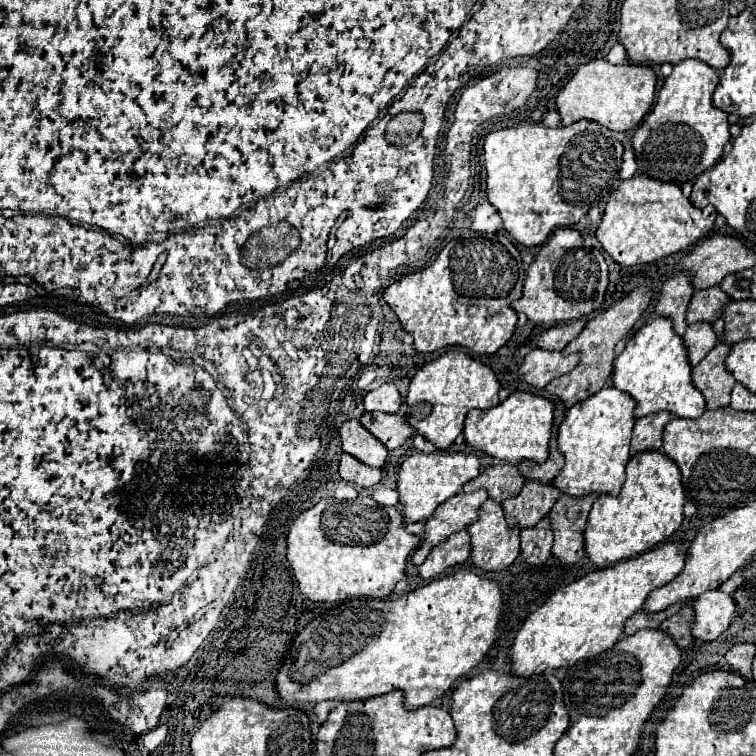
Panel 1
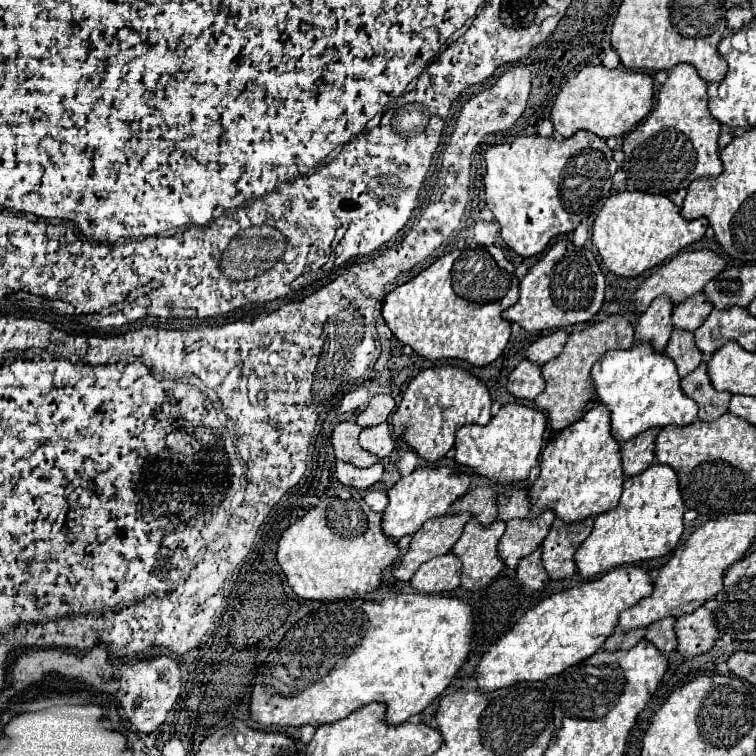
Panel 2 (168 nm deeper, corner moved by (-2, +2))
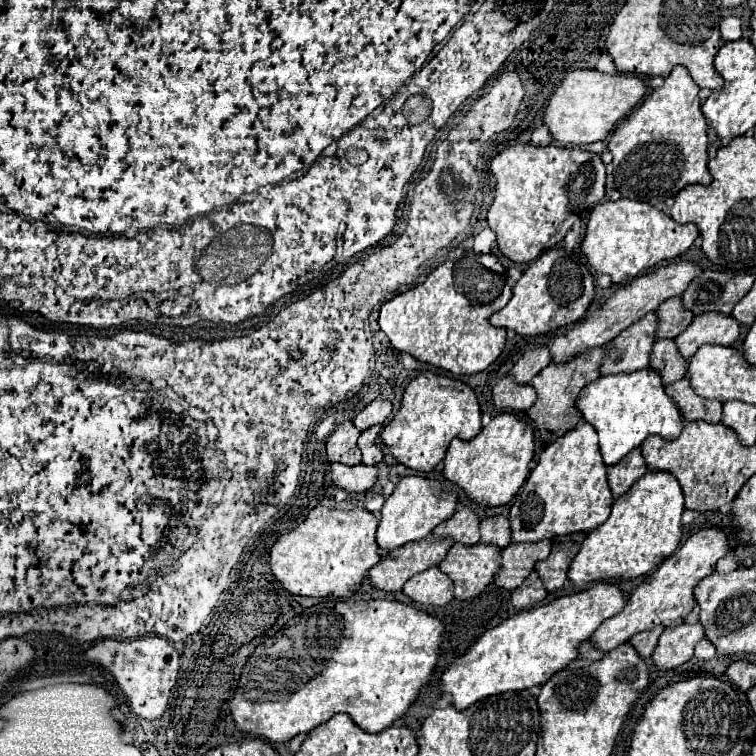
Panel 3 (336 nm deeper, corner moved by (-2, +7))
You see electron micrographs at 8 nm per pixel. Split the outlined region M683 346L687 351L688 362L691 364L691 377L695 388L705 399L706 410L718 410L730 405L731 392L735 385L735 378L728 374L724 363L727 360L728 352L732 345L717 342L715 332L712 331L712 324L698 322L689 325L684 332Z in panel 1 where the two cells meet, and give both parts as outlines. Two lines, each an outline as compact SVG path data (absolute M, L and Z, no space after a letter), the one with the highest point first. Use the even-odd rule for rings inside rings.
M707 322L689 325L682 338L691 368L698 365L718 343L715 332L712 331L712 324Z
M717 343L710 353L691 369L692 382L705 399L706 410L730 405L735 378L728 374L724 363L732 345Z

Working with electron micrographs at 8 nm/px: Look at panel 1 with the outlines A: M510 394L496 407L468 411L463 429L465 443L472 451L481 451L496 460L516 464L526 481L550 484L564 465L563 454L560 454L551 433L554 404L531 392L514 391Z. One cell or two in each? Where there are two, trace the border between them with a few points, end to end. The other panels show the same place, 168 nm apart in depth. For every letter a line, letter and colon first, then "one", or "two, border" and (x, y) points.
A: two, border (551, 437), (548, 445), (548, 456), (542, 463), (521, 460), (516, 464)

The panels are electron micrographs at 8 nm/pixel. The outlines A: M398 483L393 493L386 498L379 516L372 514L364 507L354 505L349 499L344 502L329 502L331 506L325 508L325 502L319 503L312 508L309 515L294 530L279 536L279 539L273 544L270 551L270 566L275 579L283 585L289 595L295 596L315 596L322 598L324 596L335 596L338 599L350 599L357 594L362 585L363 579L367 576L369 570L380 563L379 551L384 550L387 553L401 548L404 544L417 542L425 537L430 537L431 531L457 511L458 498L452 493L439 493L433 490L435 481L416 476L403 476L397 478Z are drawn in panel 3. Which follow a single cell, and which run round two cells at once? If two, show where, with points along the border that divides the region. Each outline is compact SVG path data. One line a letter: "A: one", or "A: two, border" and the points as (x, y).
A: two, border (379, 516), (375, 533), (375, 541), (379, 548)

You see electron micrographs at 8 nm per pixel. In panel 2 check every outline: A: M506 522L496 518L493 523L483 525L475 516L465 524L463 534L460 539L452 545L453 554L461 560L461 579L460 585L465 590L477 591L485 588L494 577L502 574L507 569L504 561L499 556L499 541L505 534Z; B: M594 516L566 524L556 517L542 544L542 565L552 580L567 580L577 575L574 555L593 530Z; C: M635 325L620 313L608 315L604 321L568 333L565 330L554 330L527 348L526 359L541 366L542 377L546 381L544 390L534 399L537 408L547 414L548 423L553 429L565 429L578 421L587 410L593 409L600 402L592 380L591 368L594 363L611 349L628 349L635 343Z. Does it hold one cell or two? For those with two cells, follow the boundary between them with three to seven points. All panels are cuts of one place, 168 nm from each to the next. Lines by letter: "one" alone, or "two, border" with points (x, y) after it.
A: one
B: one
C: two, border (570, 334), (560, 352), (541, 366)

